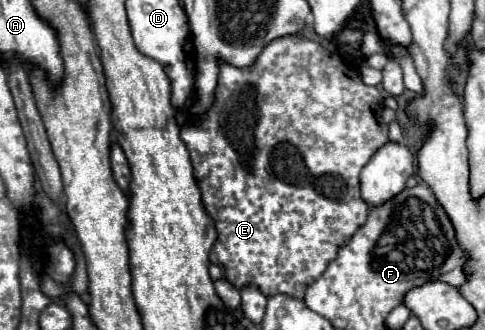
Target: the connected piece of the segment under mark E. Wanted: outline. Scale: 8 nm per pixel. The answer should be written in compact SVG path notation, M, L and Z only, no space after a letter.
M287 35L271 41L263 47L259 57L249 67L233 67L225 61L219 63L219 79L215 87L215 101L209 111L199 117L193 117L187 125L181 127L181 139L187 145L195 169L195 177L199 189L203 193L203 205L207 213L215 219L217 241L211 249L211 263L225 269L225 279L237 289L245 285L257 285L263 295L271 297L277 293L303 299L307 287L327 269L327 265L335 259L341 245L345 245L353 233L367 221L369 207L359 195L359 173L369 163L369 159L387 143L387 125L381 121L383 111L383 95L377 87L369 87L361 81L359 73L343 61L337 51L325 49L317 41L309 41L303 35Z

